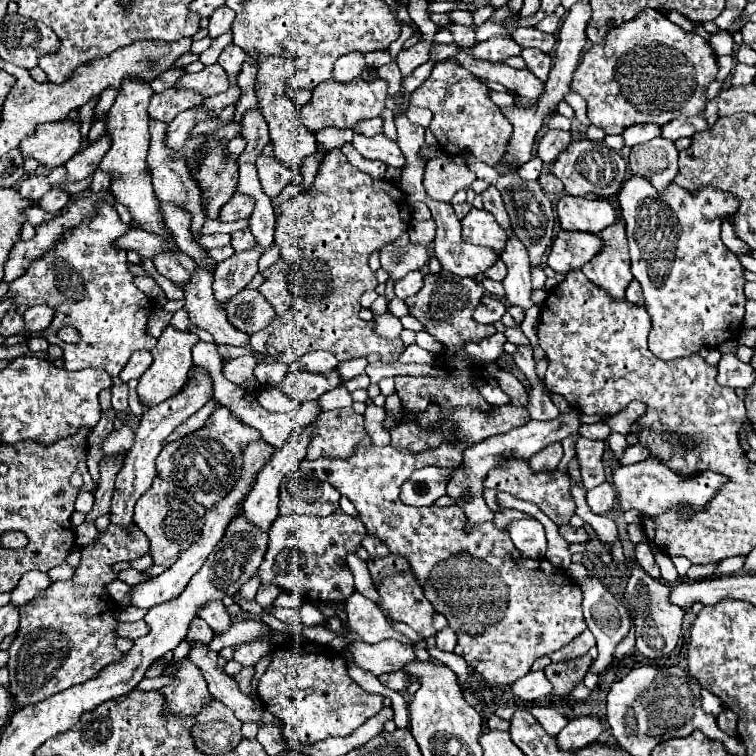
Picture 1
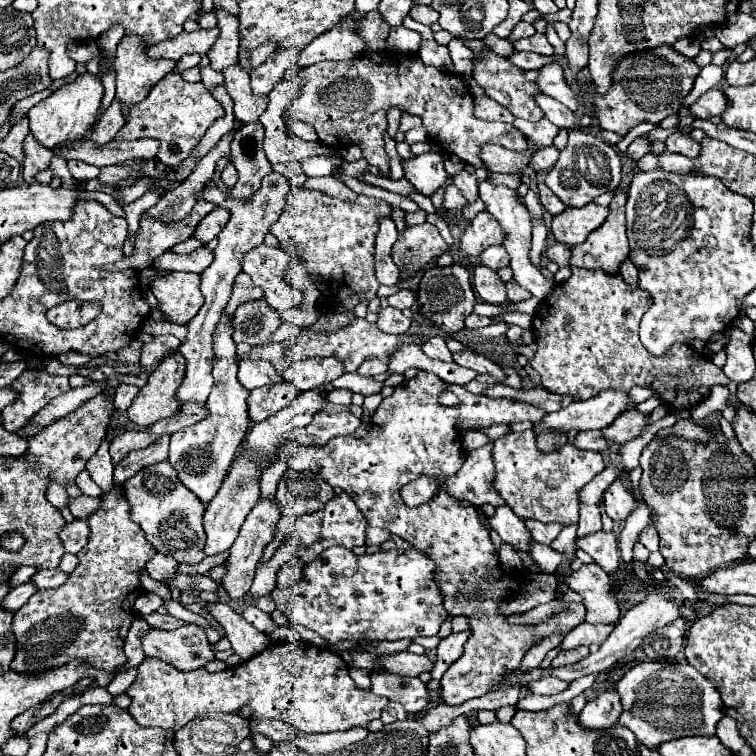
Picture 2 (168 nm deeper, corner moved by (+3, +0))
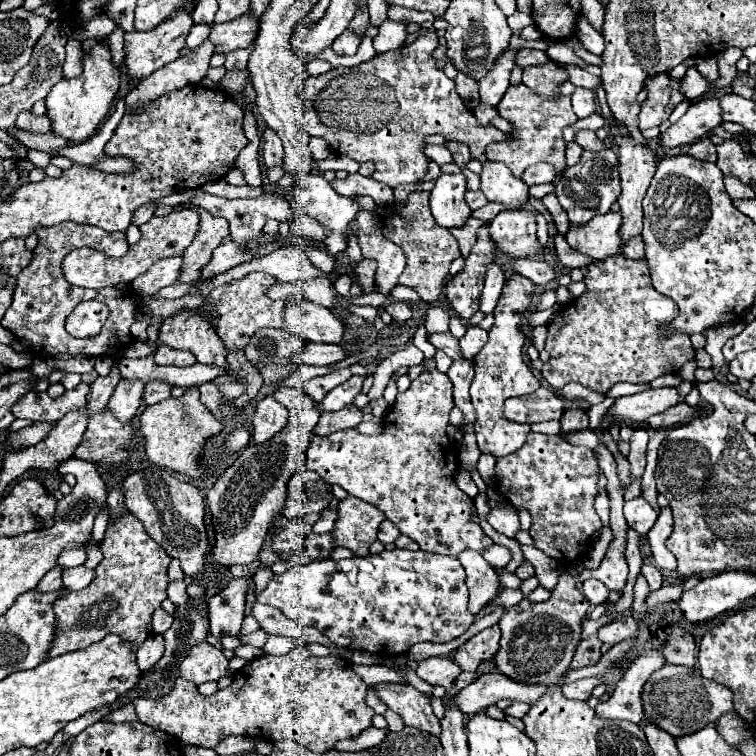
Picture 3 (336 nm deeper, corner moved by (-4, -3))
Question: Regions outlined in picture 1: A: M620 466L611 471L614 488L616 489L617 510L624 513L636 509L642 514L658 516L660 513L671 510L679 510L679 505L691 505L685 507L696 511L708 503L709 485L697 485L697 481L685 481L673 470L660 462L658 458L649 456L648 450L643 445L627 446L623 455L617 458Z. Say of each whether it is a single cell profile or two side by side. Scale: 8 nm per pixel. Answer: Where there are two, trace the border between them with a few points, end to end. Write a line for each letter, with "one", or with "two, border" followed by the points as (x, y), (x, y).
A: two, border (649, 456), (634, 462), (620, 466)

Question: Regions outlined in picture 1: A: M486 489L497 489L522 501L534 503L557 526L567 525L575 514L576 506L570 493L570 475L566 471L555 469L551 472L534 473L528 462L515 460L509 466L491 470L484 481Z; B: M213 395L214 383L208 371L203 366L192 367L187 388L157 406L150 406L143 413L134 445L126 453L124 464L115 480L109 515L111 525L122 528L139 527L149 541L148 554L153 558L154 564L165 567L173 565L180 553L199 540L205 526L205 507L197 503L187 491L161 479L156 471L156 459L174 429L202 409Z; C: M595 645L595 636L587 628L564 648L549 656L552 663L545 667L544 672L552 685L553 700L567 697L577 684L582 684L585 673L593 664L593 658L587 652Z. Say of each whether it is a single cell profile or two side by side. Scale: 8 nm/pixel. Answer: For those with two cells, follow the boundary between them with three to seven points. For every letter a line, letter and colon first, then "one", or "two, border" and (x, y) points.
A: one
B: two, border (157, 476), (152, 480), (148, 489), (134, 503), (132, 518), (135, 525)
C: two, border (586, 654), (569, 659), (552, 662)

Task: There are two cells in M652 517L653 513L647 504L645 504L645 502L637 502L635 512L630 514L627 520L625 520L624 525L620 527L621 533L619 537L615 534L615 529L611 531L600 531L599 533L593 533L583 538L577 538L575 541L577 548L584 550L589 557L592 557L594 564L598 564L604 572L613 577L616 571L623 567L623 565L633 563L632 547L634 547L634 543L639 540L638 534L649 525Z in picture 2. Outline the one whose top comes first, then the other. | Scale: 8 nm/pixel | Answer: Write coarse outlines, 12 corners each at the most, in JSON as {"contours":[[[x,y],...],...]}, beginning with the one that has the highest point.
{"contours":[[[645,502],[620,527],[622,565],[633,560],[638,534],[649,525],[653,513]],[[615,529],[577,538],[611,577],[623,567]]]}

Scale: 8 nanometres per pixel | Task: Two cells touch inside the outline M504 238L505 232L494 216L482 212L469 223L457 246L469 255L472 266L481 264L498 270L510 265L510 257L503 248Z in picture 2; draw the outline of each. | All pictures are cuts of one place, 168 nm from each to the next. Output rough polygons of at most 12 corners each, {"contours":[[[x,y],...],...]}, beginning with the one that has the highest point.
{"contours":[[[482,212],[469,223],[457,246],[476,257],[503,245],[505,232]],[[503,245],[490,246],[480,256],[469,257],[472,266],[494,270],[509,267]]]}

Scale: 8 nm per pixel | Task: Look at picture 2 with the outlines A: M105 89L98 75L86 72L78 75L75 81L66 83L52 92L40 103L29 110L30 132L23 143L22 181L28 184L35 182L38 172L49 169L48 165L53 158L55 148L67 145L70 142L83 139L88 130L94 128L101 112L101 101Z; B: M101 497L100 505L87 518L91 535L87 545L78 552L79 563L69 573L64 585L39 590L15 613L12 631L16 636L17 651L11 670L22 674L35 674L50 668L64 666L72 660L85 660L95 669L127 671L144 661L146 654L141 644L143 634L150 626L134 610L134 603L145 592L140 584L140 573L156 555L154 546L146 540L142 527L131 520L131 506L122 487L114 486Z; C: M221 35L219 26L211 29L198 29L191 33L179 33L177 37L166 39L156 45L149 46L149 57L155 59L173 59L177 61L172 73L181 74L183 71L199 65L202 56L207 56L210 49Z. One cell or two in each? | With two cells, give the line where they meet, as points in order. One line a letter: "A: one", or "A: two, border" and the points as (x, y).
A: two, border (31, 131), (31, 134), (51, 151)
B: two, border (137, 615), (131, 622), (123, 640), (125, 660), (121, 667)
C: two, border (201, 56), (197, 52), (191, 52), (183, 55), (177, 62)

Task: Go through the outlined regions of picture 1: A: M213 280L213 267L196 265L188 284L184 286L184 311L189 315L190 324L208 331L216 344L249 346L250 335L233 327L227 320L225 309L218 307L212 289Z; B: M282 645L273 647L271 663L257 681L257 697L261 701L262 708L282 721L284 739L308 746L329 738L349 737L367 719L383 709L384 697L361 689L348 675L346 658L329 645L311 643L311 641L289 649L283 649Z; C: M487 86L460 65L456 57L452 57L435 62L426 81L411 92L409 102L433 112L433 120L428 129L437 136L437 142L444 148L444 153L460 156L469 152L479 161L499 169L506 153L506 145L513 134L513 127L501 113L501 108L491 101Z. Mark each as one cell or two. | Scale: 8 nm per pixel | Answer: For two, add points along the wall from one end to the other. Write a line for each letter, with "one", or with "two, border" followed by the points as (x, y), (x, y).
A: one
B: one
C: one

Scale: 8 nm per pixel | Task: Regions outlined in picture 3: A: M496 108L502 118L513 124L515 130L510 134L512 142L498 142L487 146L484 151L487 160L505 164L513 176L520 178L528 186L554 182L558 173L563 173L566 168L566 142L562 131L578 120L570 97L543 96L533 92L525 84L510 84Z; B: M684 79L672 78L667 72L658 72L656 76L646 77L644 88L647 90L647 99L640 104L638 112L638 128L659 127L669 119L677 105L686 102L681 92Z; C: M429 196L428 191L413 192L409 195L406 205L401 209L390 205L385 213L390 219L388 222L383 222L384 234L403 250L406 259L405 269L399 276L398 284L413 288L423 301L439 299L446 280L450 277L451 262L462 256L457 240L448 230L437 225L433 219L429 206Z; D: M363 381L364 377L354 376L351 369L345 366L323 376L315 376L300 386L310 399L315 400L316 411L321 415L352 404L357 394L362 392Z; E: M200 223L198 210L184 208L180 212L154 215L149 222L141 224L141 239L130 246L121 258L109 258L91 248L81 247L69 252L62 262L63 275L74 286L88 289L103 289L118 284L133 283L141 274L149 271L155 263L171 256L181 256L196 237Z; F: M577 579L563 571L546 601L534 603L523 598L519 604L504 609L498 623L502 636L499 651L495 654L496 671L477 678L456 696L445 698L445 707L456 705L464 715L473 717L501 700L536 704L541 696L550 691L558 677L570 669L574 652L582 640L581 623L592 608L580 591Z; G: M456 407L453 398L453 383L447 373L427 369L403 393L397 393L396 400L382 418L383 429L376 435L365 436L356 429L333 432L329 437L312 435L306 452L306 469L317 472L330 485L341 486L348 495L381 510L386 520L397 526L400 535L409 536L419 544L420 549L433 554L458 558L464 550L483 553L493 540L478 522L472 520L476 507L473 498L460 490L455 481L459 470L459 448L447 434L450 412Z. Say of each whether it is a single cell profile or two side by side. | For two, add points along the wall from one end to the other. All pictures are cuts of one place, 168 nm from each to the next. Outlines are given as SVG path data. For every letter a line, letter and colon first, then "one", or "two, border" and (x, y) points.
A: two, border (557, 173), (550, 163), (539, 161), (526, 168), (520, 175), (520, 178)
B: one
C: one
D: two, border (353, 376), (351, 375), (343, 383), (333, 387), (316, 403)
E: one
F: two, border (496, 671), (503, 672), (517, 680), (546, 683), (552, 686)
G: one

